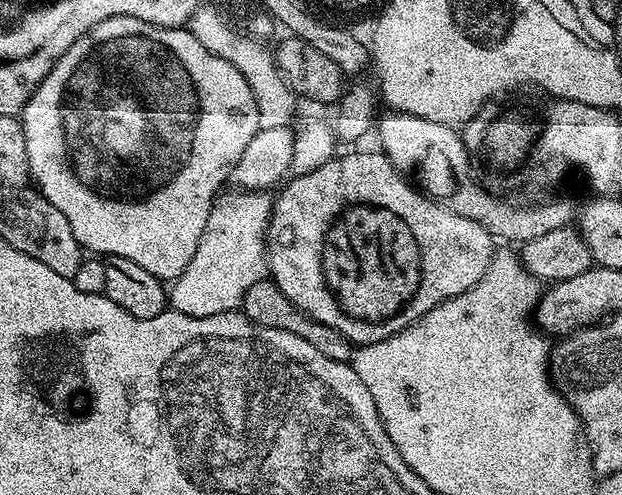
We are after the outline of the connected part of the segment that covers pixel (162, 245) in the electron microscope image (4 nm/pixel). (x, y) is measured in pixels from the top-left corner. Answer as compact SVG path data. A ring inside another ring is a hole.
M108 17L104 21L100 21L88 33L84 33L78 38L78 42L73 43L68 50L54 62L54 67L49 71L41 83L34 88L30 94L30 100L26 103L26 108L20 113L22 120L22 128L24 129L24 141L28 149L28 165L30 166L30 177L34 180L39 191L42 192L49 203L56 205L56 209L60 209L60 213L64 213L64 217L68 220L68 225L72 225L72 233L76 233L76 241L87 252L93 253L98 257L115 255L116 257L128 257L128 261L136 261L136 265L141 265L143 269L148 269L148 273L152 273L163 281L173 281L180 277L180 273L184 273L184 269L188 269L188 261L192 261L192 257L198 248L200 237L204 233L204 225L208 225L208 213L215 210L216 200L222 186L227 186L232 169L236 165L236 161L240 161L240 157L244 154L244 149L251 144L252 139L256 137L259 131L258 110L256 109L256 97L252 97L252 89L248 89L248 81L244 81L244 77L240 77L240 69L236 69L232 65L228 65L228 61L224 61L224 57L216 57L212 53L208 53L208 49L204 49L204 45L200 45L200 41L196 41L196 37L192 37L192 33L186 27L161 27L160 25L152 25L148 21L140 21L136 17ZM82 47L98 47L91 53L87 59L82 59Z

